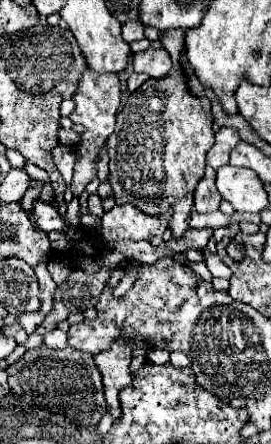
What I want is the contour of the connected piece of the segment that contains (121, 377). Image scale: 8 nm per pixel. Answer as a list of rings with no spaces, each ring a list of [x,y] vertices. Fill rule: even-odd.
[[[127,342],[113,344],[111,350],[101,352],[95,356],[95,364],[103,376],[103,386],[105,386],[105,400],[107,400],[107,410],[109,414],[117,420],[121,418],[121,404],[119,404],[119,392],[131,384],[131,348]]]

